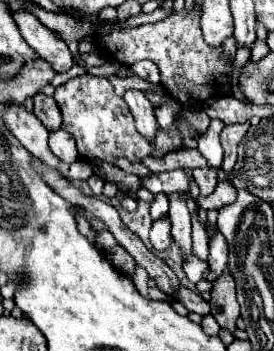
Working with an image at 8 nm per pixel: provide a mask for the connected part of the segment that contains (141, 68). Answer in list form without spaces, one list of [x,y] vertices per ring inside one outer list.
[[[140,60],[136,64],[132,64],[132,72],[136,76],[140,76],[142,80],[150,82],[150,84],[158,84],[160,82],[160,72],[156,68],[154,62],[148,62],[148,60]]]

